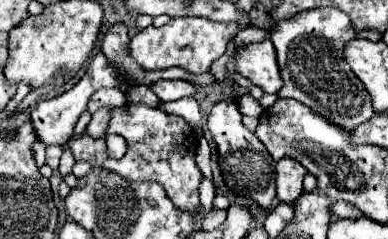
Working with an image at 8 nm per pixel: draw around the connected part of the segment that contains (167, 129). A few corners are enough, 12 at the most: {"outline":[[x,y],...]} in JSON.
{"outline":[[115,107],[107,135],[127,143],[123,159],[105,139],[71,139],[77,161],[127,181],[159,183],[197,213],[197,137],[157,107]]}

